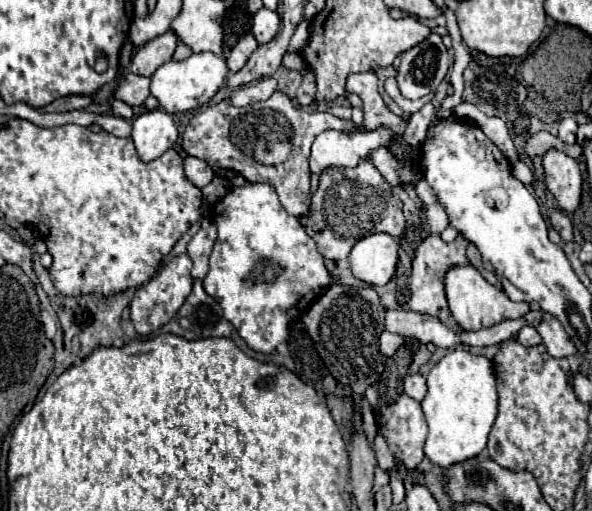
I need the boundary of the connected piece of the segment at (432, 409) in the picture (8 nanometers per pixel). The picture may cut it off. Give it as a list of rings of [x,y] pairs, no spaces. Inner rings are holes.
[[[453,349],[429,371],[427,385],[429,391],[421,403],[429,425],[425,457],[433,465],[449,467],[479,455],[487,447],[487,437],[497,419],[497,387],[491,361],[469,349]]]

